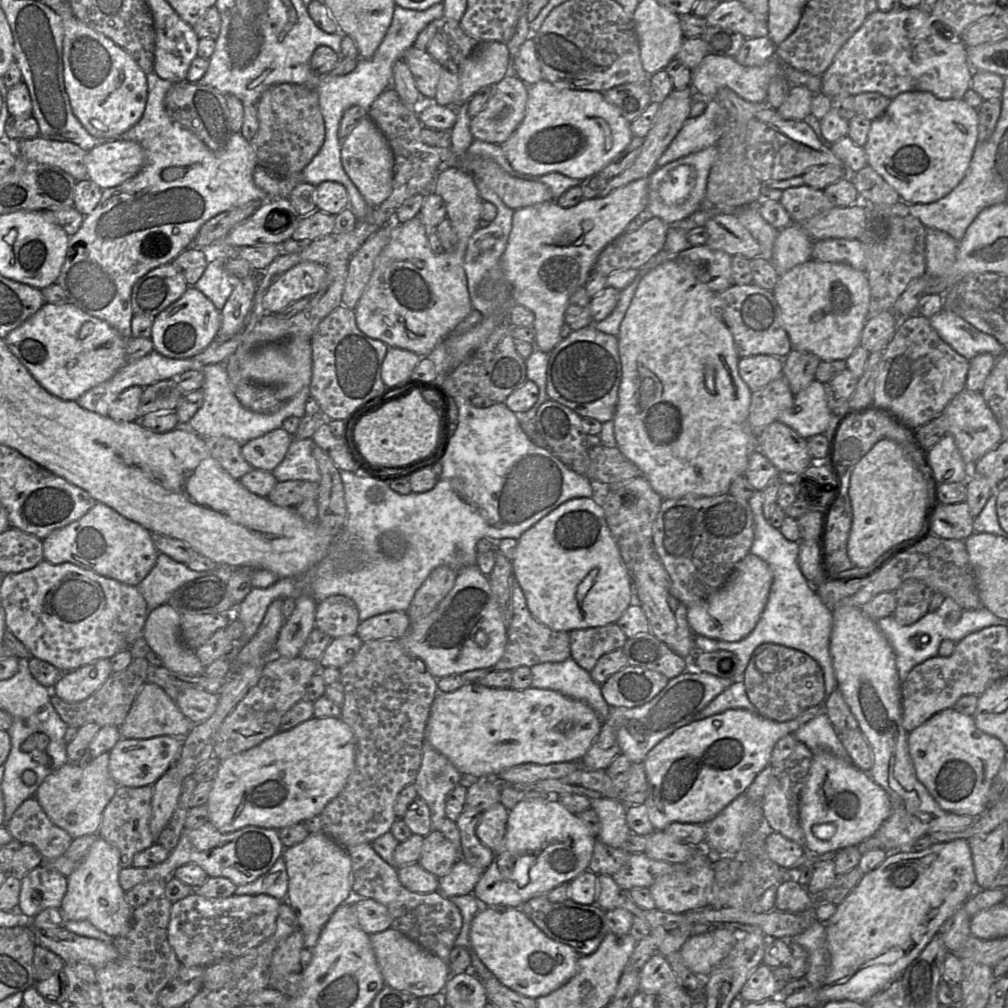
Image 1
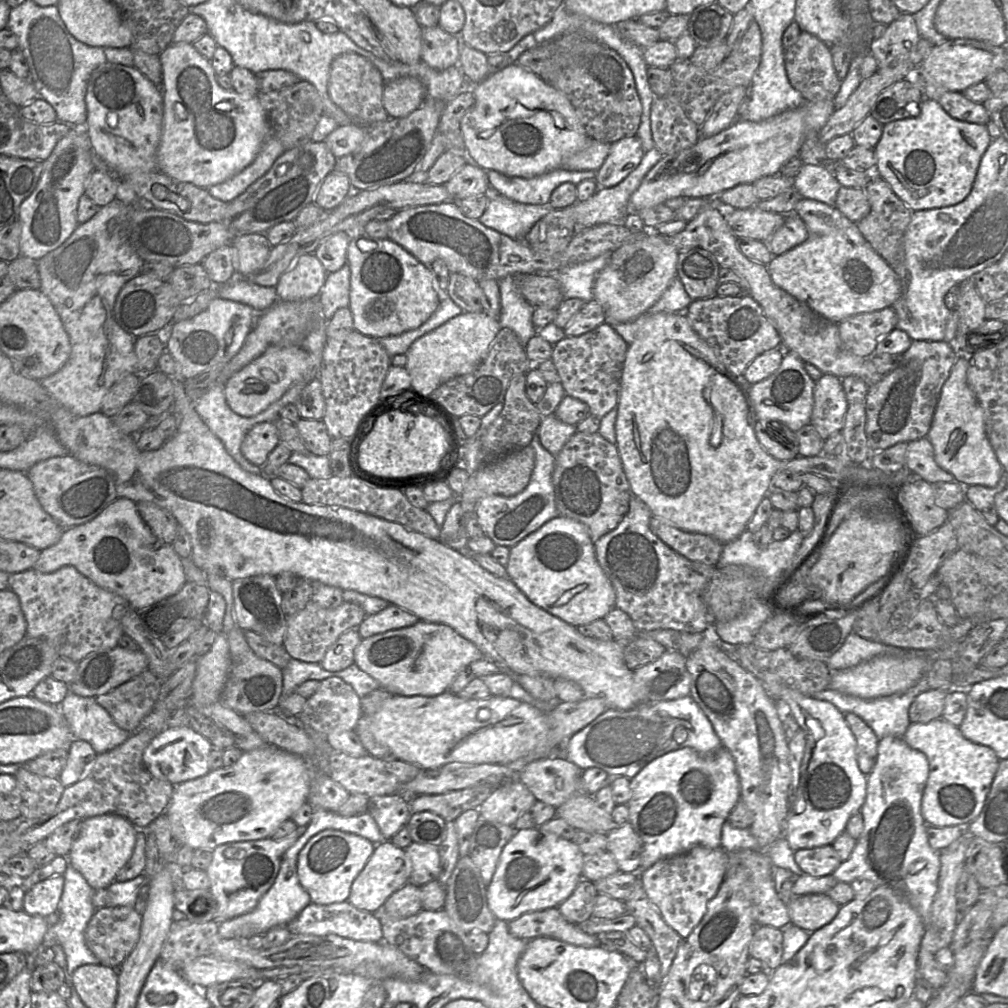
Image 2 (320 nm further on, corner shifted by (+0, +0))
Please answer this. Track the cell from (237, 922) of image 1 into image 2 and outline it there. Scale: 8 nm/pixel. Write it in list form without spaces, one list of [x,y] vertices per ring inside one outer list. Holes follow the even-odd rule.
[[[348,901],[327,905],[320,905],[311,902],[294,920],[290,921],[286,927],[292,936],[298,934],[309,934],[316,936],[336,934],[338,936],[356,941],[383,941],[382,926],[376,916],[376,913],[359,910]]]

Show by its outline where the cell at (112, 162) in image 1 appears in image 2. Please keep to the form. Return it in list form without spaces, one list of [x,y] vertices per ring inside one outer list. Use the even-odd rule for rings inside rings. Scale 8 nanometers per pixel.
[[[171,44],[159,55],[162,67],[163,125],[156,155],[157,170],[175,180],[206,189],[232,178],[254,161],[266,137],[272,135],[259,96],[241,95],[235,90],[221,88],[210,61],[192,44]],[[222,101],[230,102],[232,109],[218,109],[216,104]]]

